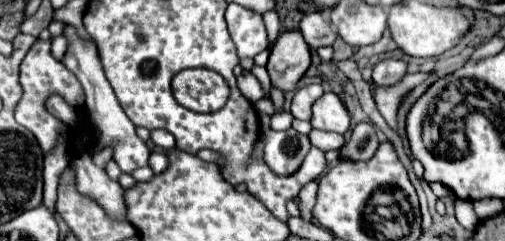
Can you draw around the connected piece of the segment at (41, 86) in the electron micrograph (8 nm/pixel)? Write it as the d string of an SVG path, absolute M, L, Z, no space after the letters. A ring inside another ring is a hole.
M36 38L36 42L30 46L26 58L20 64L20 86L22 86L22 100L16 106L16 122L26 126L38 140L38 144L42 146L44 152L52 150L56 146L56 140L60 136L62 130L66 130L66 124L62 124L58 118L54 118L44 102L48 100L50 94L60 94L68 104L72 104L76 110L80 106L80 98L82 98L82 86L78 82L78 78L62 64L58 62L52 54L50 54L50 40L40 40Z

